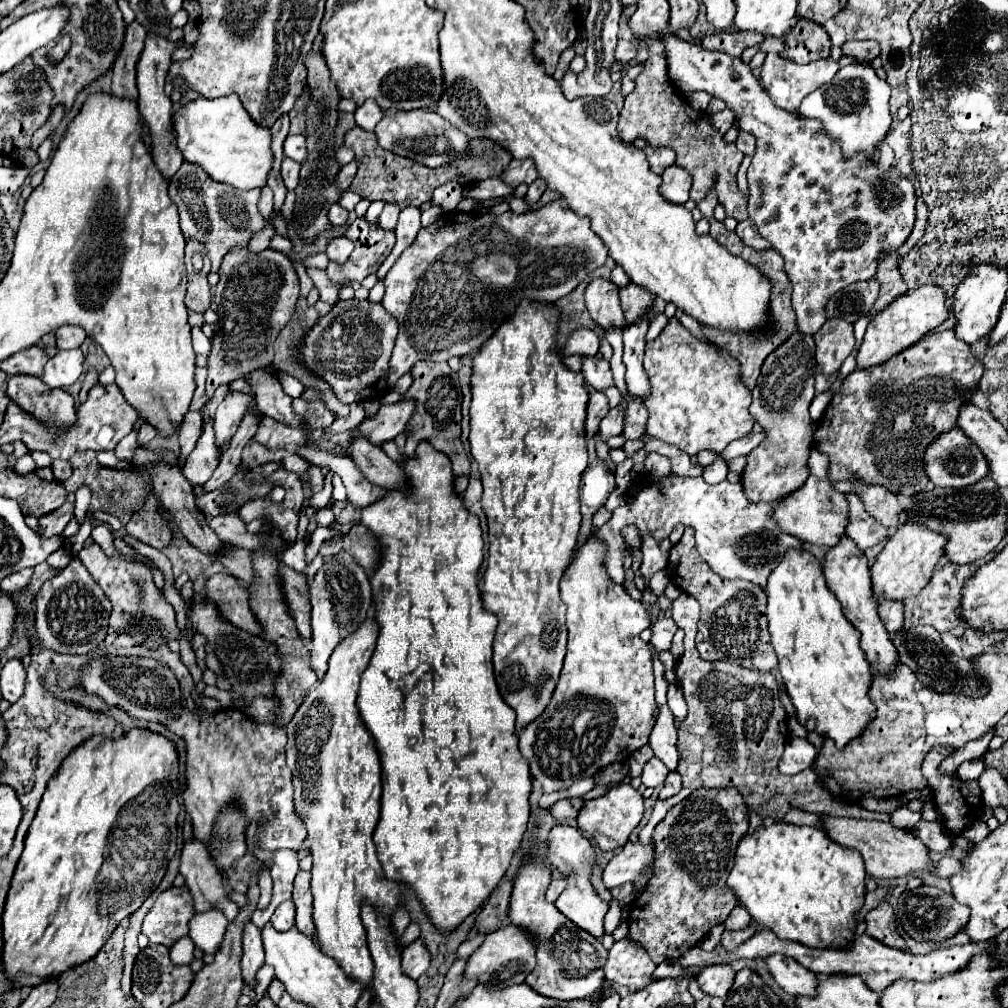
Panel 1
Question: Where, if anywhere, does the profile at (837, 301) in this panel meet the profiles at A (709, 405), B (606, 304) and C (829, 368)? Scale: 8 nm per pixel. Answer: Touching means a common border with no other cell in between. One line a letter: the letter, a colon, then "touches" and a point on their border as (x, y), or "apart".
A: apart
B: apart
C: touches (841, 318)

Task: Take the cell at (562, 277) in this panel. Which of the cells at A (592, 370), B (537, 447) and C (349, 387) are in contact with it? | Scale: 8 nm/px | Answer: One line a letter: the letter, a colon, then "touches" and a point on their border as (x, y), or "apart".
A: apart
B: touches (509, 319)
C: touches (394, 342)

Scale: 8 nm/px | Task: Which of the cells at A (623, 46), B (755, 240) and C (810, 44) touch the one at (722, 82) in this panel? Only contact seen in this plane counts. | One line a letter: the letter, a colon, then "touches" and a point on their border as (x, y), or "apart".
A: apart
B: touches (759, 233)
C: apart

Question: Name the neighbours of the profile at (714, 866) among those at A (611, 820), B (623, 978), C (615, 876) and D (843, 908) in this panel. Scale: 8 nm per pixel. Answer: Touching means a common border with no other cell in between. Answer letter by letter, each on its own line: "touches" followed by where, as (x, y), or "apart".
A: apart
B: touches (650, 957)
C: touches (643, 887)
D: touches (730, 870)

